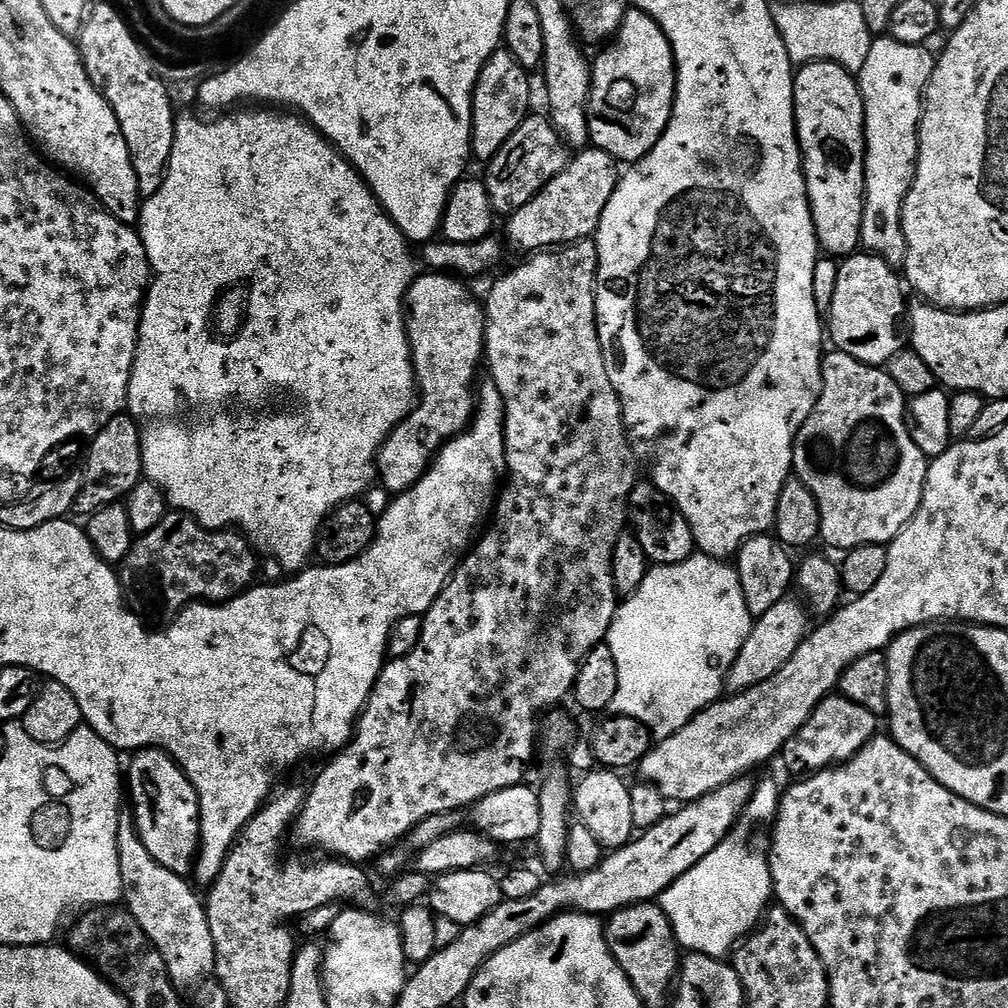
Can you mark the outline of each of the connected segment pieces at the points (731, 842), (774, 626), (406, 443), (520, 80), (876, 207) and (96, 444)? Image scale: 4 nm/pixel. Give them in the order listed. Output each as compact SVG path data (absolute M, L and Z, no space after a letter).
M757 779L746 810L727 838L658 897L660 909L670 918L681 949L701 956L727 957L763 921L774 900L772 875L767 855L748 843L752 840L752 831L763 820L775 821L781 795L782 784L778 781Z
M786 598L778 602L778 606L766 610L766 614L759 616L753 623L750 638L746 638L734 666L728 672L726 688L729 693L744 692L747 688L758 686L766 678L774 678L774 674L782 670L782 666L791 658L794 650L798 650L798 646L810 631L810 612L799 599L792 599Z
M431 270L425 271L423 274L417 275L415 282L410 286L408 291L408 299L404 309L404 325L408 327L408 341L412 347L412 369L416 372L416 383L418 385L418 403L413 407L412 411L404 417L404 421L395 428L388 436L388 441L382 445L380 452L376 455L376 470L378 473L379 483L389 492L389 494L399 494L410 490L410 486L417 484L420 479L424 477L425 472L428 471L431 463L436 458L437 452L444 447L448 441L453 440L459 436L469 424L472 423L474 415L474 385L477 383L476 371L482 368L482 361L485 359L484 355L484 317L486 315L485 309L476 301L476 296L467 288L463 279L457 278L455 275L446 272L434 272Z
M497 50L486 62L486 66L480 72L476 89L472 92L472 156L475 159L478 158L481 162L493 160L498 150L502 150L502 146L510 142L514 130L518 130L518 126L522 126L522 122L528 119L528 107L532 104L532 84L528 81L528 76L529 69L521 66L514 54L506 50Z
M887 34L873 39L870 54L858 74L864 103L864 213L861 245L871 255L882 257L887 264L903 265L908 247L902 230L902 206L916 177L916 160L920 156L920 118L924 115L924 87L932 77L936 56L923 44L898 42Z
M121 414L104 421L90 443L88 465L82 468L82 490L74 509L75 515L81 518L93 516L111 504L121 503L144 476L144 440L140 436L139 423L131 415Z

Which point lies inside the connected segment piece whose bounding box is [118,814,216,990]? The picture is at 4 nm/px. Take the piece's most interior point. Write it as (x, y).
(175, 918)

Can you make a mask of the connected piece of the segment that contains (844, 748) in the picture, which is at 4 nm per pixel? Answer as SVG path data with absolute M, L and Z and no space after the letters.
M833 694L827 696L806 718L806 722L796 731L796 737L785 746L782 761L793 772L793 777L811 776L813 772L821 772L823 768L834 768L844 764L858 750L862 750L878 735L878 717L870 714L858 702L850 702L844 696Z

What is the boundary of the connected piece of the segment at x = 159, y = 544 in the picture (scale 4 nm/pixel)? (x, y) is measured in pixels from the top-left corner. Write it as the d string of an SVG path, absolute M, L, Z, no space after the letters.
M172 510L154 530L133 539L130 554L118 565L120 589L124 591L127 607L137 616L175 618L189 604L218 604L253 587L256 559L256 549L239 531L213 530L202 526L193 516Z

